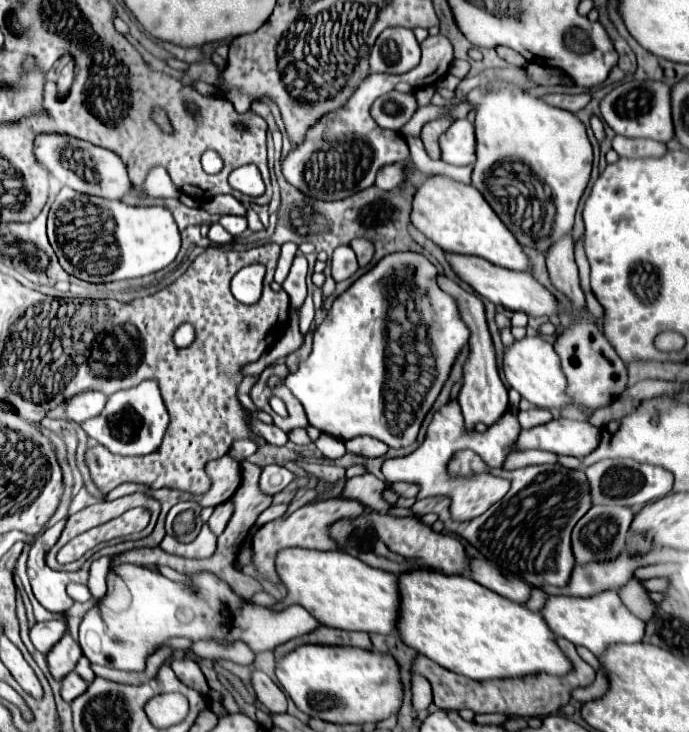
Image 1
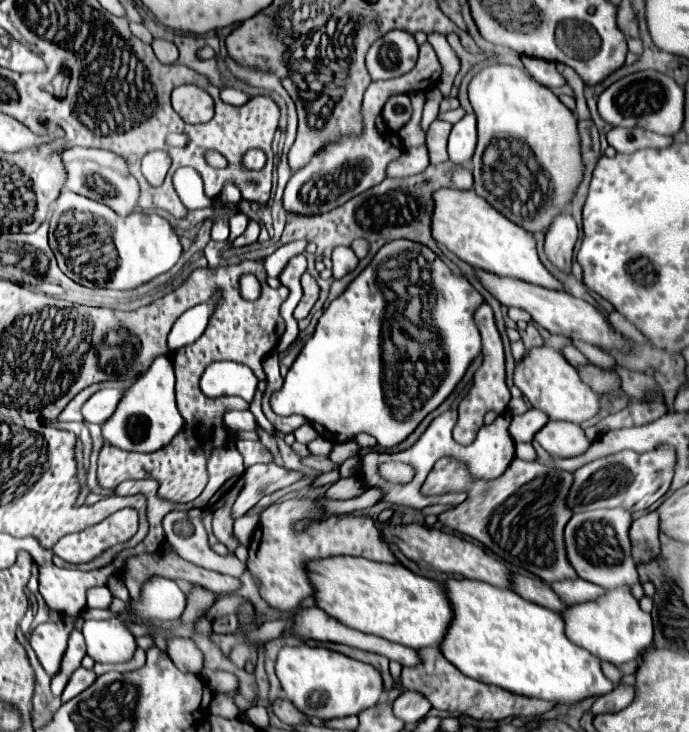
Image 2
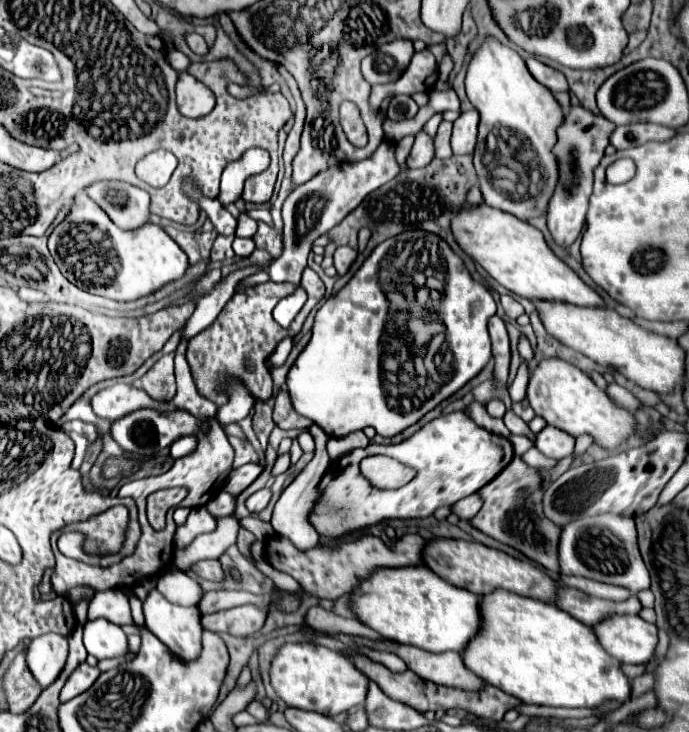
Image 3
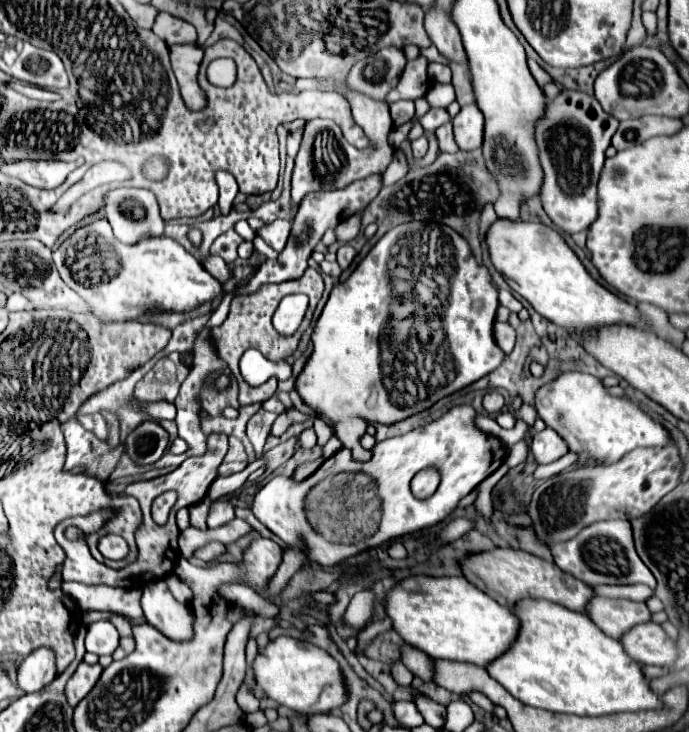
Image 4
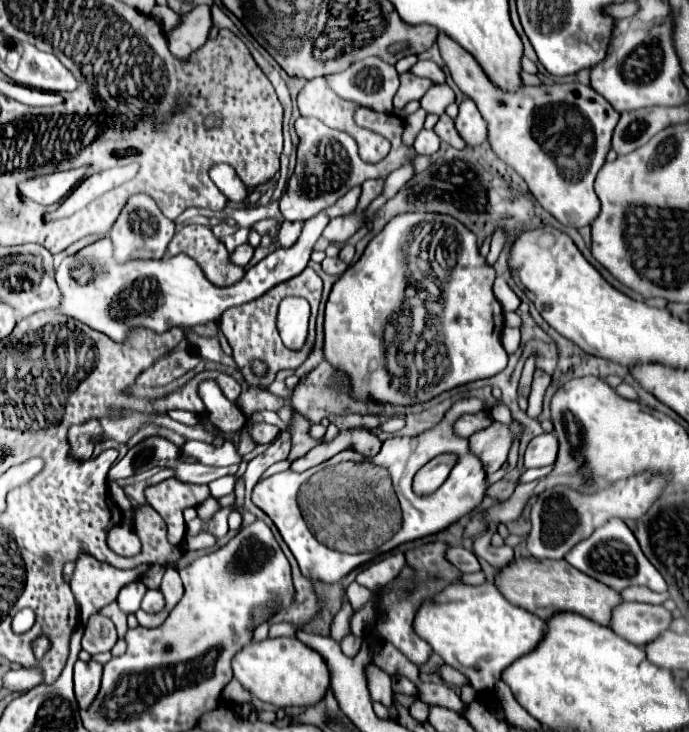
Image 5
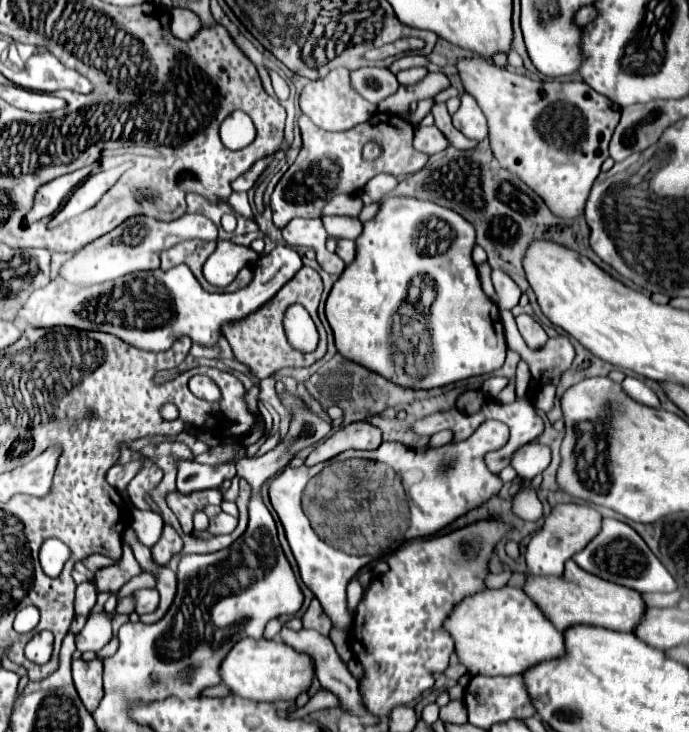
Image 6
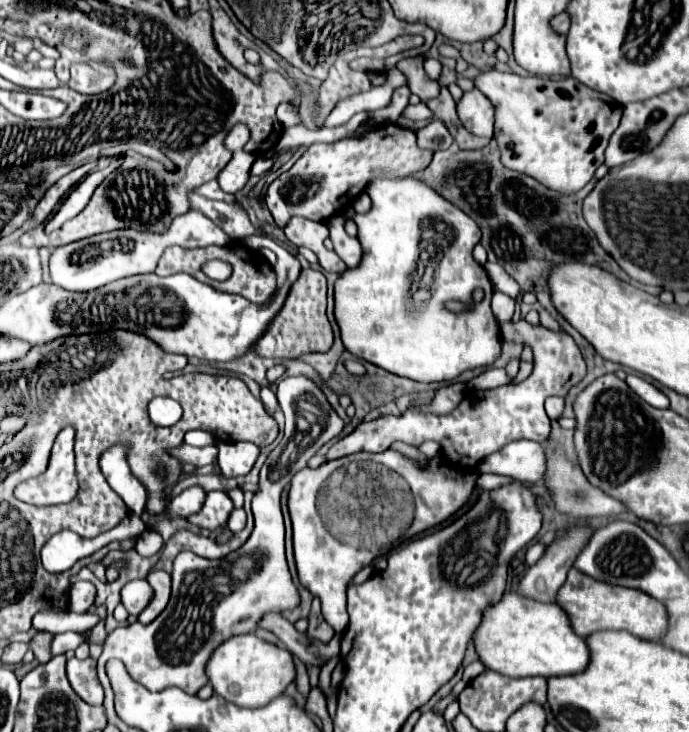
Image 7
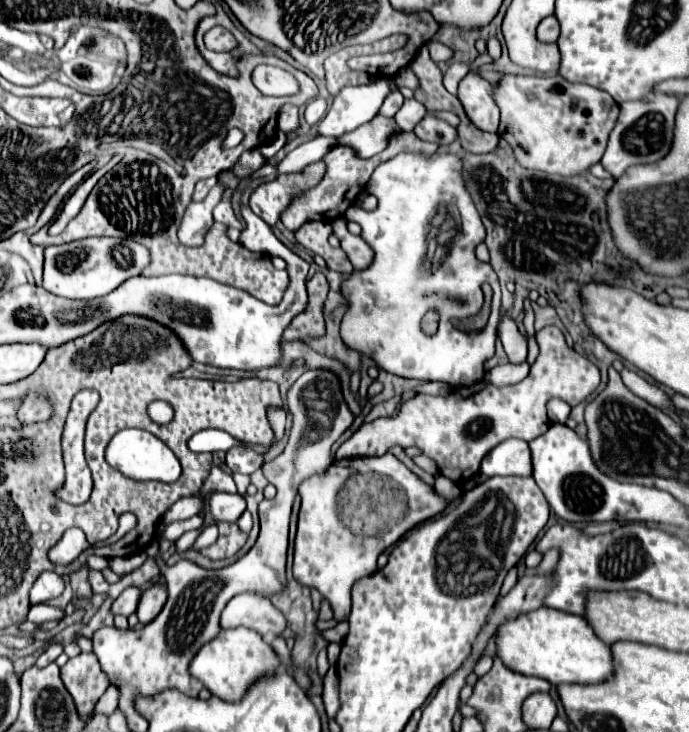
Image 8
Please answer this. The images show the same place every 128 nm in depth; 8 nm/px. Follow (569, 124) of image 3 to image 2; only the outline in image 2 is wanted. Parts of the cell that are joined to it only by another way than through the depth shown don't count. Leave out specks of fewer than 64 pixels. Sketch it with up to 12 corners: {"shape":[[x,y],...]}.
{"shape":[[570,212],[560,214],[546,232],[544,252],[566,274],[578,228]]}

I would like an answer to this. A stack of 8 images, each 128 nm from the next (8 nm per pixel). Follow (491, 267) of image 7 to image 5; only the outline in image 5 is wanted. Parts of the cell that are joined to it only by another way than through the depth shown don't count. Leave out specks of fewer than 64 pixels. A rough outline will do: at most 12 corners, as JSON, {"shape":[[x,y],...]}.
{"shape":[[496,278],[494,294],[502,308],[518,310],[520,298],[510,286]]}

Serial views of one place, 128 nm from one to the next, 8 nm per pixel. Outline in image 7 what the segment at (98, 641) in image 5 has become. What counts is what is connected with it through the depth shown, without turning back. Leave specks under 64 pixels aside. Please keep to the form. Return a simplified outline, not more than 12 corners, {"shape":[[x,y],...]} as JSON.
{"shape":[[78,632],[56,634],[52,640],[52,654],[76,650],[86,642]]}

